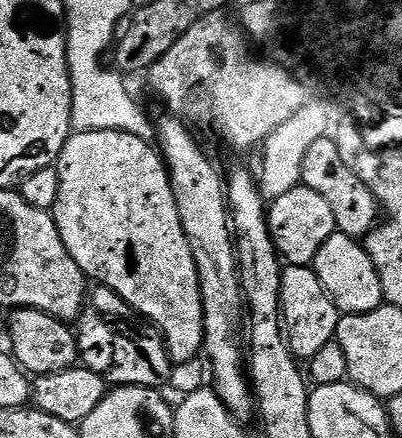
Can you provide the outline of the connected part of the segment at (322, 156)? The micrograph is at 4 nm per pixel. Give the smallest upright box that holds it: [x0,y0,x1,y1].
[302,135,381,238]

